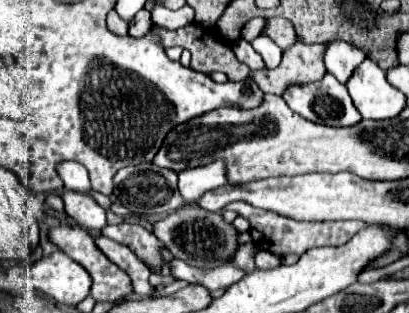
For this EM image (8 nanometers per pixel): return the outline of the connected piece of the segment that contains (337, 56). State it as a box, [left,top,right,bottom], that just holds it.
[325,40,365,84]

